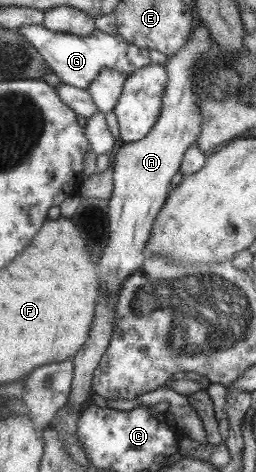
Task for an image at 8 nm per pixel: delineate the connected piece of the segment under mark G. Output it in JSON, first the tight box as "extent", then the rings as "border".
{"extent":[16,24,151,90],"border":[[[41,24],[22,25],[16,31],[24,39],[24,42],[31,44],[32,48],[39,52],[48,68],[62,83],[84,90],[102,69],[109,68],[127,77],[131,72],[151,64],[150,59],[148,59],[148,49],[127,43],[118,34],[100,32],[95,27],[85,37],[62,32],[50,32]]]}

